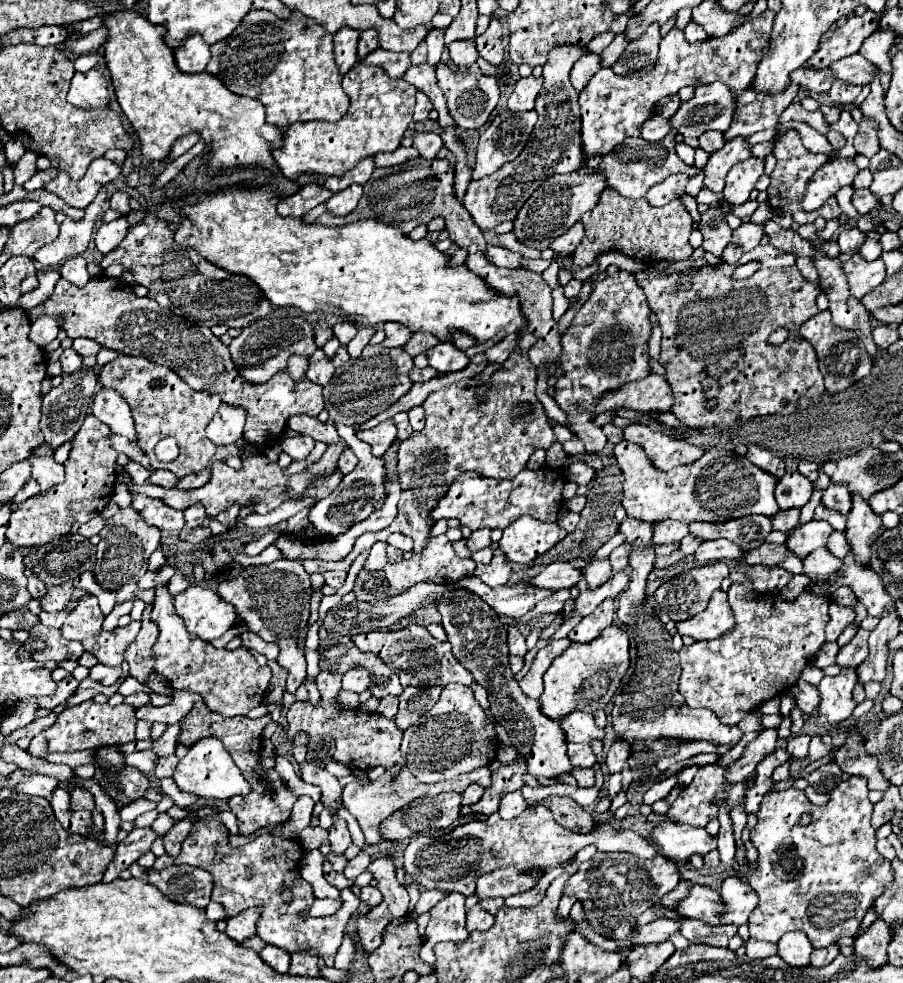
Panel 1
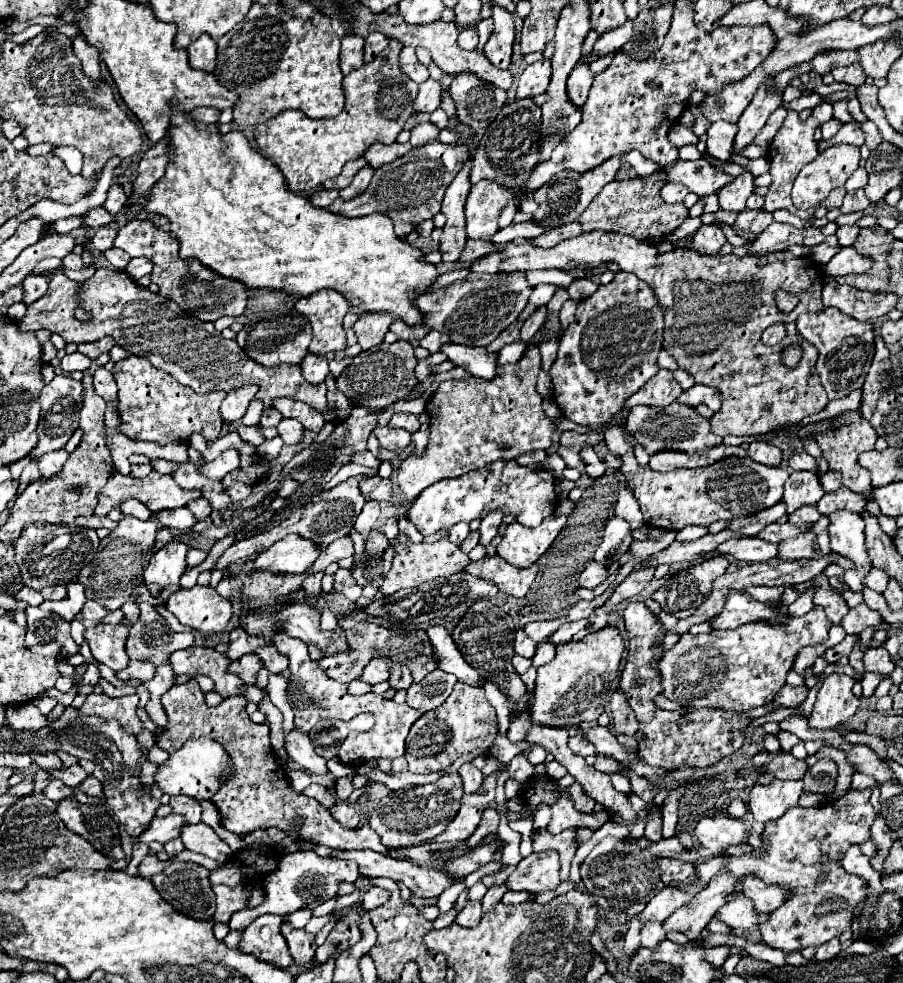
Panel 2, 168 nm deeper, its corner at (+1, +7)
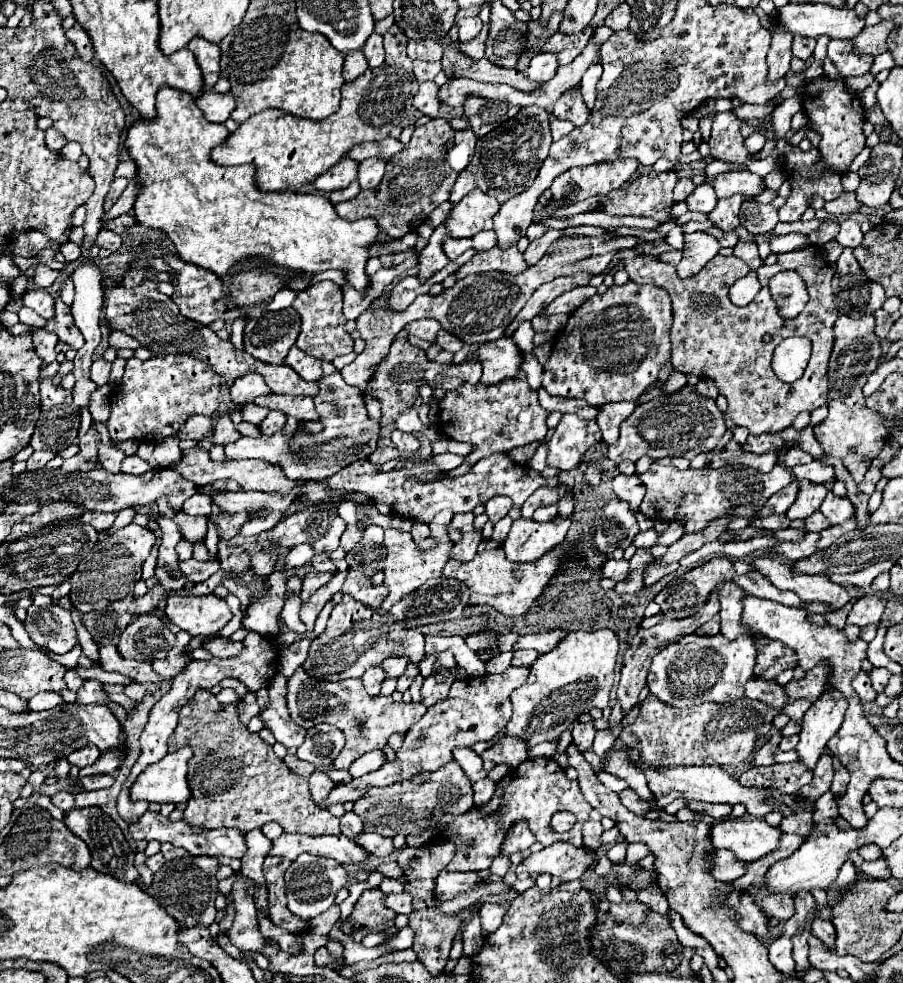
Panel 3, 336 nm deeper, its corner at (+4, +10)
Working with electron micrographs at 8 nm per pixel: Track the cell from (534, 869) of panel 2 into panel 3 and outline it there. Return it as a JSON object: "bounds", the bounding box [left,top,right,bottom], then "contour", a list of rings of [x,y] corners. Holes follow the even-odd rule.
{"bounds":[516,842,596,882],"contour":[[[554,842],[546,846],[540,852],[530,854],[522,860],[522,864],[516,868],[516,872],[528,872],[528,874],[540,874],[548,872],[562,882],[578,880],[588,868],[596,864],[596,852],[586,850],[584,846],[576,848],[568,842]]]}

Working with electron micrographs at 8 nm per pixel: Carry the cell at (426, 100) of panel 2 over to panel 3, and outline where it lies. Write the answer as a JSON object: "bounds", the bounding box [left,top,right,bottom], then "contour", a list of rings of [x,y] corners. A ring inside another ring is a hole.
{"bounds":[414,82,438,118],"contour":[[[424,82],[420,84],[416,96],[414,96],[414,106],[424,114],[424,116],[430,116],[430,118],[436,118],[438,116],[438,86],[434,82]]]}

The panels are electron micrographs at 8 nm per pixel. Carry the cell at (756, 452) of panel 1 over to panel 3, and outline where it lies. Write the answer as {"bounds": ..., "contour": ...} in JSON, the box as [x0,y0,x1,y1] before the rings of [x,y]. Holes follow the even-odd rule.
{"bounds":[744,434,784,454],"contour":[[[750,434],[748,442],[744,444],[744,450],[752,452],[752,454],[766,454],[770,450],[776,450],[782,442],[784,440],[782,440],[780,434],[762,434],[762,436]]]}

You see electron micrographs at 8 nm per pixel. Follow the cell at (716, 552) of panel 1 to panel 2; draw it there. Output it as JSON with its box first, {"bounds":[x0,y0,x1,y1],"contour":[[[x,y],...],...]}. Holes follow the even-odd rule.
{"bounds":[715,537,777,563],"contour":[[[749,537],[749,539],[729,539],[715,549],[719,555],[729,555],[737,561],[747,561],[747,563],[763,563],[773,557],[777,557],[777,547],[773,543],[767,543],[759,537]]]}

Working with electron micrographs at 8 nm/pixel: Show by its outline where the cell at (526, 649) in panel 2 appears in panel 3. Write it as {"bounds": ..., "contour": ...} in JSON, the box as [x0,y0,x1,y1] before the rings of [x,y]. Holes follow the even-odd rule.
{"bounds":[512,650,538,666],"contour":[[[516,650],[514,652],[514,656],[512,656],[512,666],[532,666],[532,662],[538,658],[538,652],[534,652],[534,650]]]}

